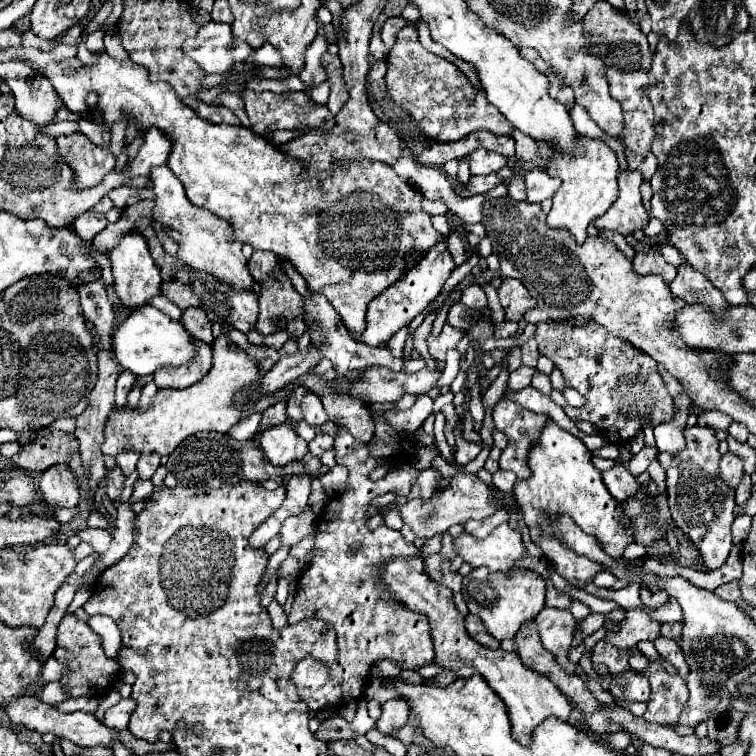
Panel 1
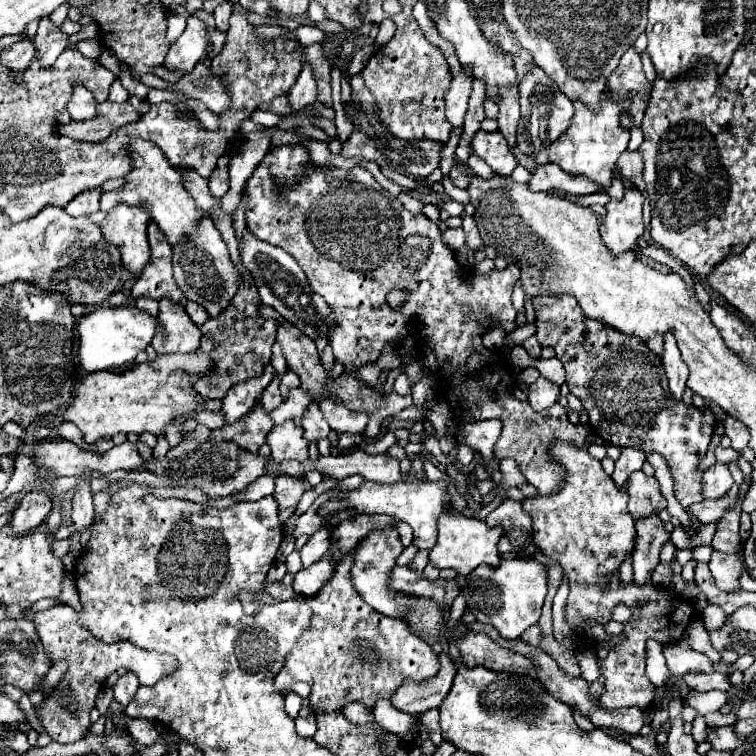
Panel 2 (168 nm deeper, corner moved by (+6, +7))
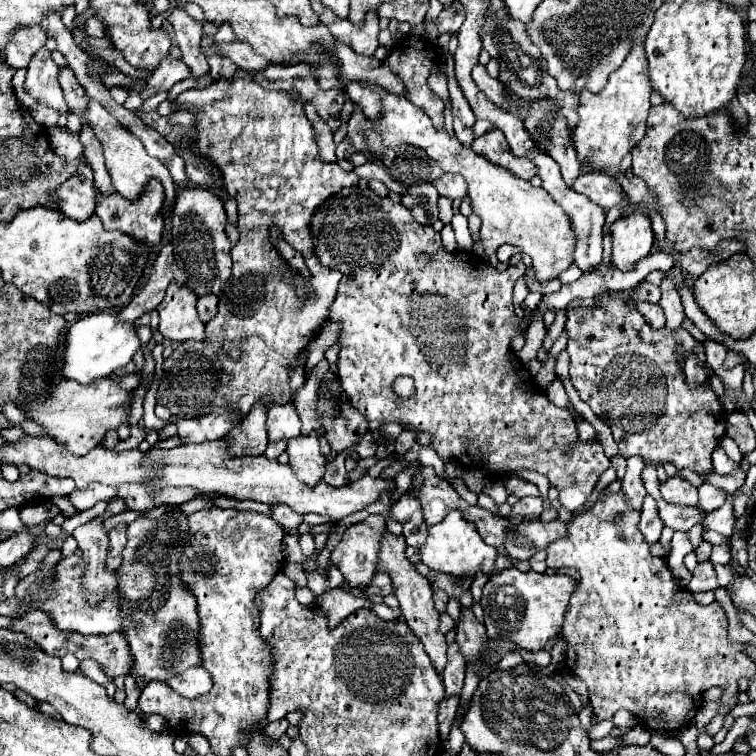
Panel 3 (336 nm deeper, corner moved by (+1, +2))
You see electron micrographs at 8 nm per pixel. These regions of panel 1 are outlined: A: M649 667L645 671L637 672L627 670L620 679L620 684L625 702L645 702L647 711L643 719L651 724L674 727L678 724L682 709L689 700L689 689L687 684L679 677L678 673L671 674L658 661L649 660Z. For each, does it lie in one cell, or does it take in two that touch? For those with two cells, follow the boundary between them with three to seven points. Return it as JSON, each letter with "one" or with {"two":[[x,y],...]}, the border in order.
{"A":{"two":[[638,672],[649,682],[650,693],[647,703]]}}

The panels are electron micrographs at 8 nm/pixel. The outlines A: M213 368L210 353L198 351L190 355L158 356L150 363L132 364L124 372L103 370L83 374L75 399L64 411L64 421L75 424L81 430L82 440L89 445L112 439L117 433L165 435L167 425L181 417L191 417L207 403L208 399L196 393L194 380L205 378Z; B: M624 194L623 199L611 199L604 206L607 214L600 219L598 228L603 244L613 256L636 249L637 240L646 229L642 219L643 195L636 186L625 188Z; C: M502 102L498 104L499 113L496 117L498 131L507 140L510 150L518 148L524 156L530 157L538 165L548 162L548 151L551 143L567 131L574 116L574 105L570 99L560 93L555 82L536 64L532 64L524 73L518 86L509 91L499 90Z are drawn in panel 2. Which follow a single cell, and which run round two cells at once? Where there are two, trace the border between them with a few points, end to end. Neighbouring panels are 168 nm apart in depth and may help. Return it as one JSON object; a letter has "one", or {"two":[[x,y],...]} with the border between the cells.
{"A":"one","B":"one","C":{"two":[[517,87],[520,118],[517,126],[516,147]]}}

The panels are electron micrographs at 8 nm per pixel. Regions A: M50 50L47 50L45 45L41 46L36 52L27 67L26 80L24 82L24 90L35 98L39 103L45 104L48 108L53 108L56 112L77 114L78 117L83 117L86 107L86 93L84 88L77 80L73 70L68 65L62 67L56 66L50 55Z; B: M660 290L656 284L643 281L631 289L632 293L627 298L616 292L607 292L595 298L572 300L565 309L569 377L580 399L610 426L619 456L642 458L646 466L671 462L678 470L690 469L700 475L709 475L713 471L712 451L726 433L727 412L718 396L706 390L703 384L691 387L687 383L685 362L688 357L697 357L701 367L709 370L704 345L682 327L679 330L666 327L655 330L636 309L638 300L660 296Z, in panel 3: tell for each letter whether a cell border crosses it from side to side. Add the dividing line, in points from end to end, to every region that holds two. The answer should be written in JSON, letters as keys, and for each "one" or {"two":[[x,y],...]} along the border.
{"A":{"two":[[59,68],[56,71],[56,80],[61,87],[64,101],[70,112]]},"B":"one"}

